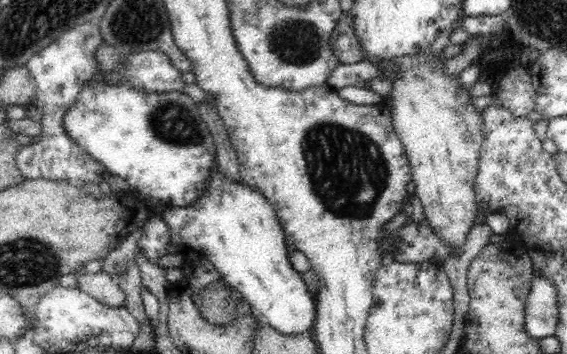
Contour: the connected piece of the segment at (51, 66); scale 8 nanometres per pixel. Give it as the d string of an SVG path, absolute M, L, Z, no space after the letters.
M90 20L66 30L58 39L37 51L28 60L26 66L35 81L35 95L25 109L28 111L28 118L38 121L43 131L35 138L35 143L21 146L16 155L17 167L24 175L24 180L60 180L83 189L85 183L98 184L102 179L109 179L106 167L92 159L86 150L70 138L64 128L64 115L75 103L86 81L93 79L98 72L94 53L103 42L98 22Z

